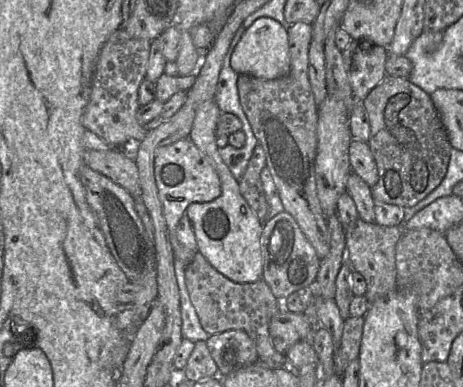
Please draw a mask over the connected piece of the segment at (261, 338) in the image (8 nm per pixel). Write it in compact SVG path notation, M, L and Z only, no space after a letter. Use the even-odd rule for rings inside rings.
M197 251L185 268L185 282L201 325L209 335L235 329L243 330L254 341L259 362L269 368L288 366L287 356L275 350L269 333L271 319L278 312L283 301L274 296L264 279L253 283L233 282L218 272Z

